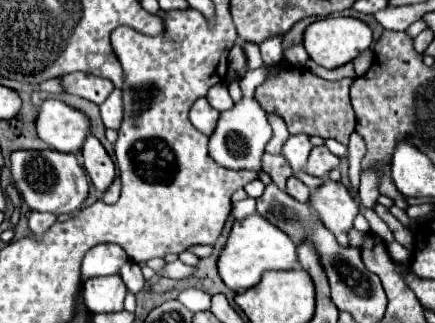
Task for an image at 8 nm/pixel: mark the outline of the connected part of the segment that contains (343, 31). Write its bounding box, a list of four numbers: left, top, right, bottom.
[304,16,372,70]

